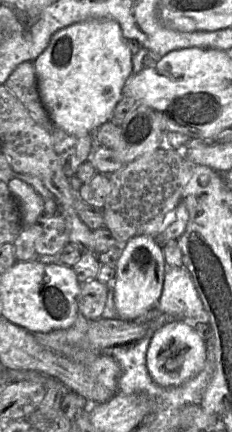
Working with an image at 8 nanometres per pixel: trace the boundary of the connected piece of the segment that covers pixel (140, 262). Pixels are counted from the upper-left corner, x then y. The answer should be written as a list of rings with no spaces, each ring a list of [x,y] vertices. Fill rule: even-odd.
[[[138,235],[121,247],[115,266],[114,304],[118,317],[133,321],[143,319],[156,308],[162,292],[165,275],[163,251],[156,239],[150,235]]]

